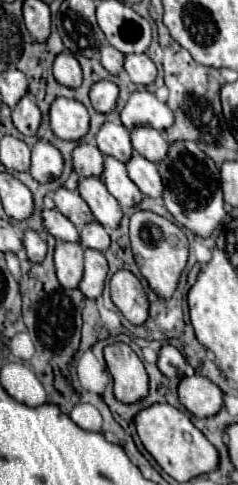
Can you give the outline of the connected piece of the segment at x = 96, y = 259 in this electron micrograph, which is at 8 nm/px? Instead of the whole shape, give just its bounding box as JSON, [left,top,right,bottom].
[78,248,108,300]

